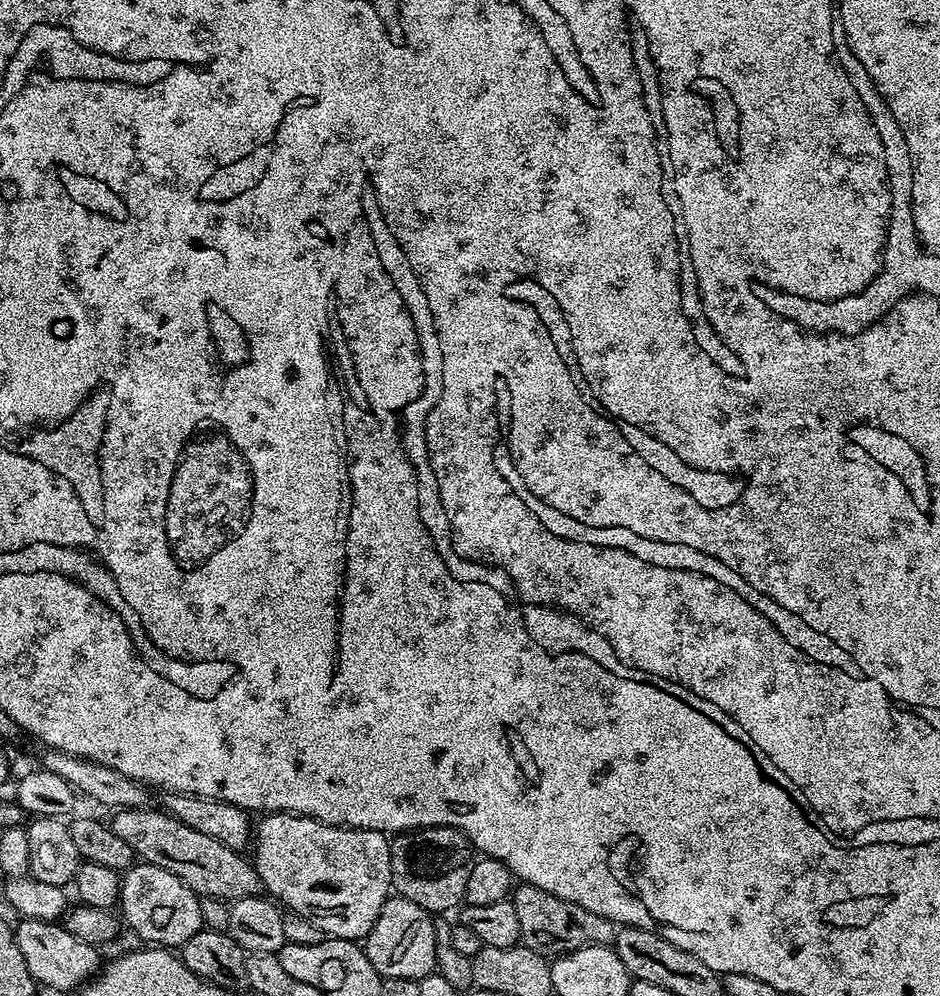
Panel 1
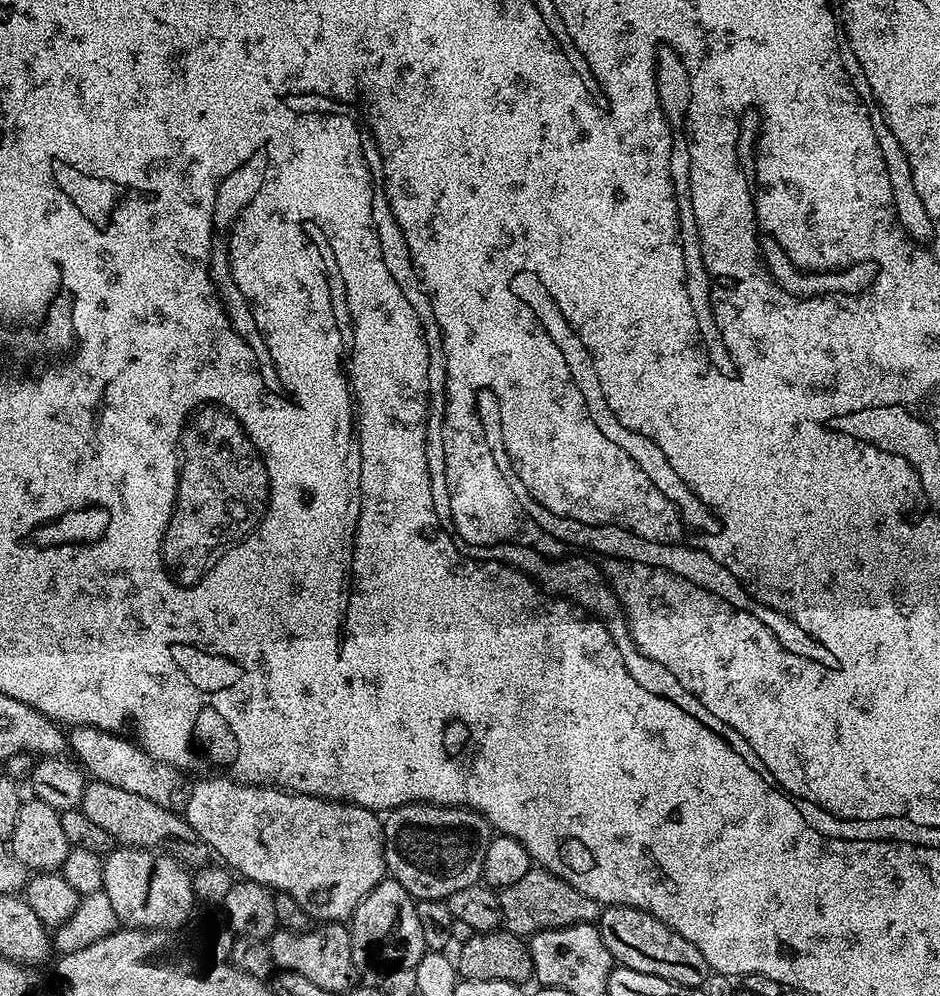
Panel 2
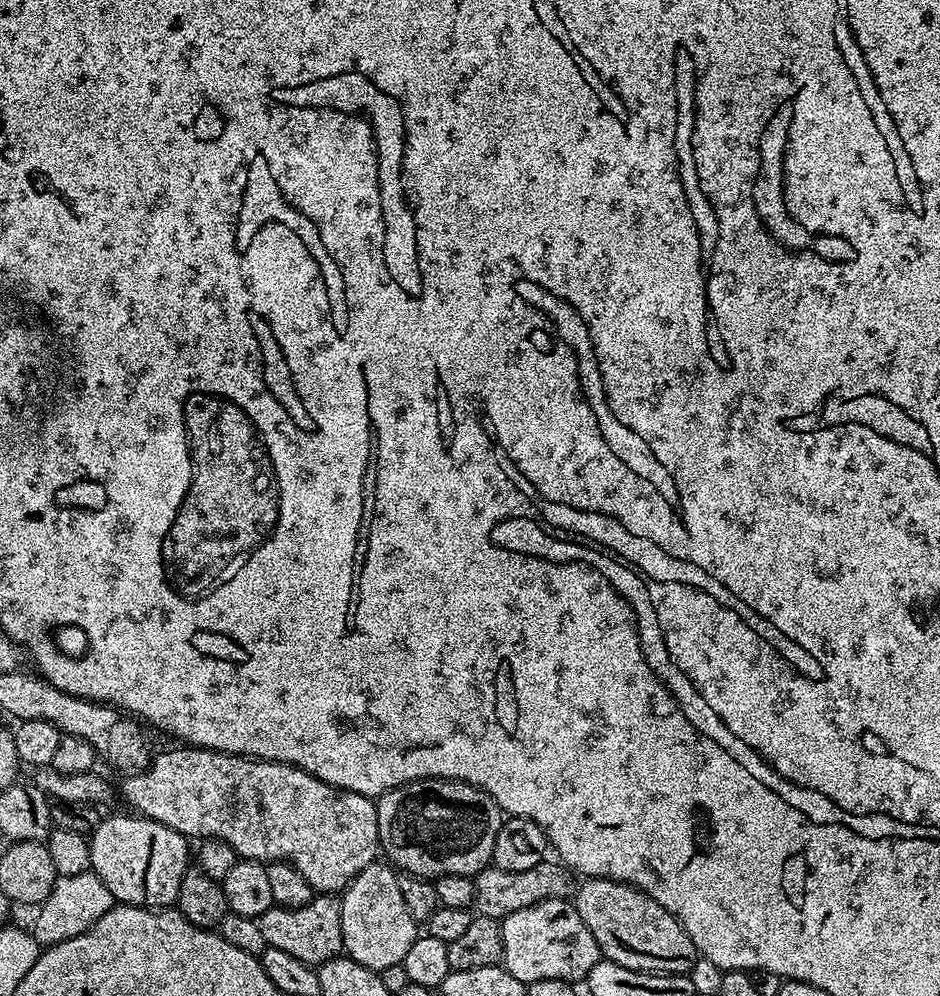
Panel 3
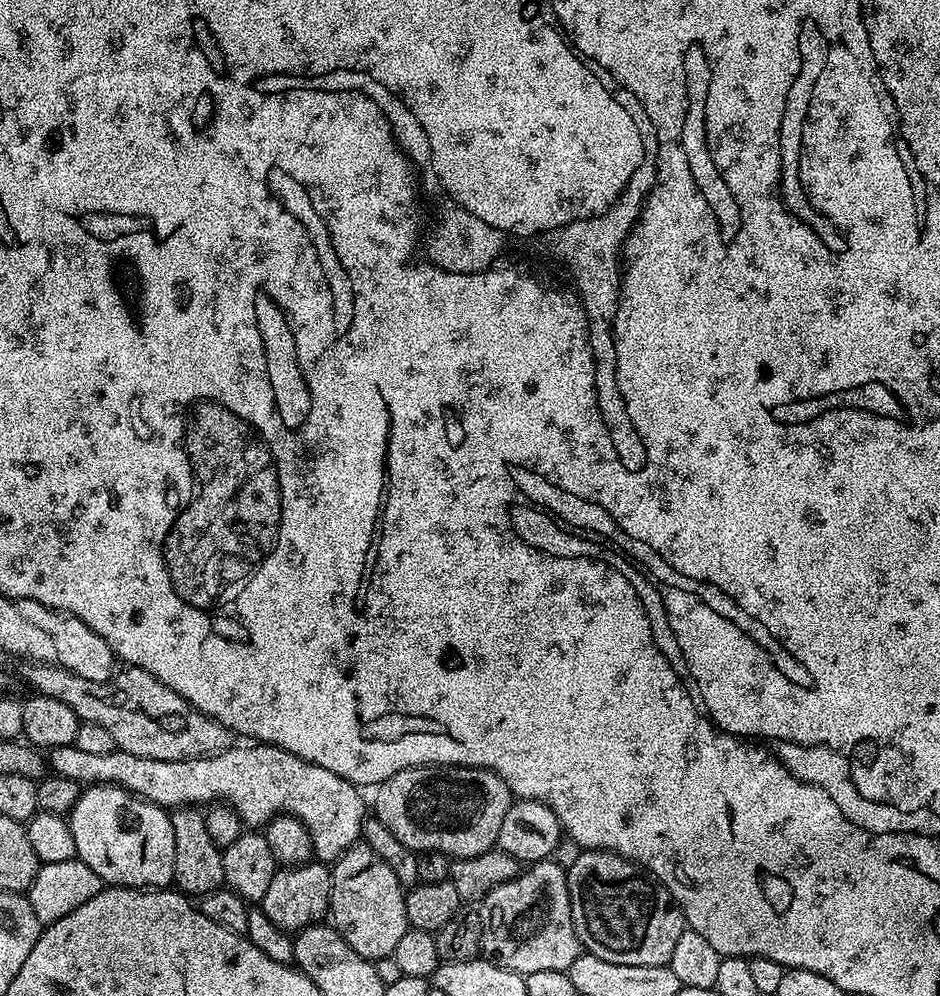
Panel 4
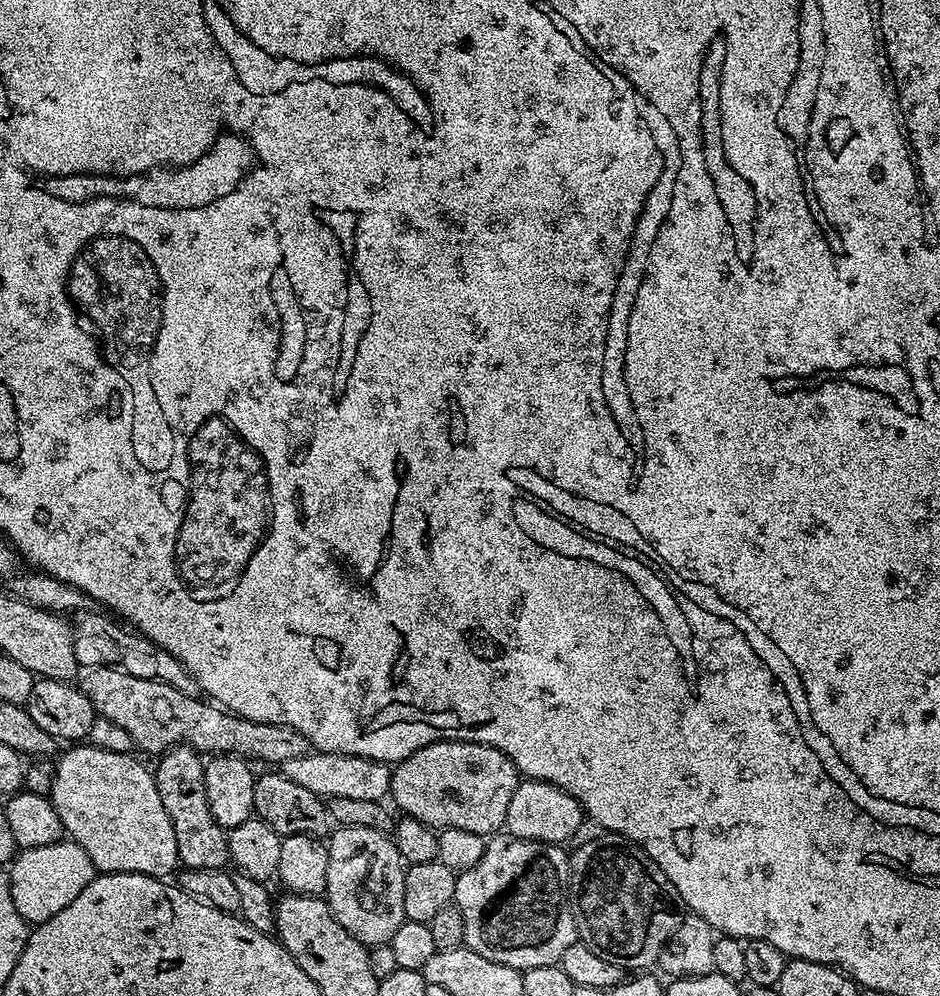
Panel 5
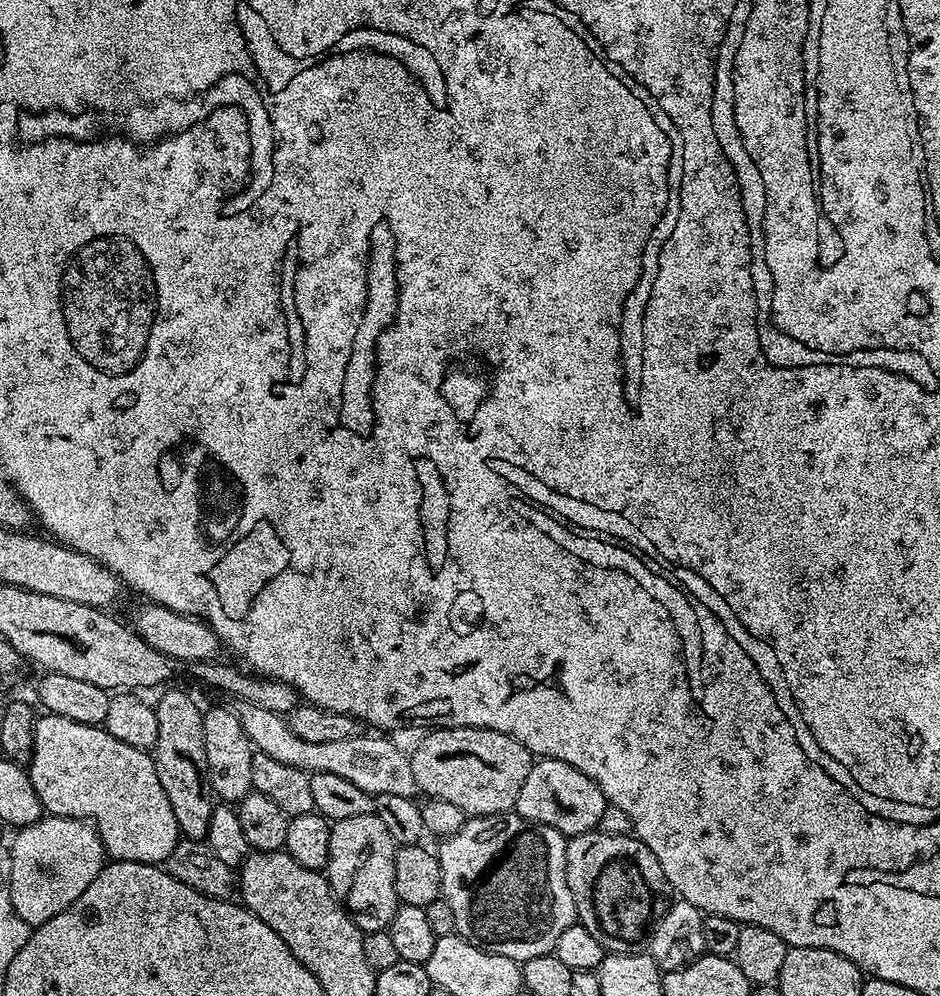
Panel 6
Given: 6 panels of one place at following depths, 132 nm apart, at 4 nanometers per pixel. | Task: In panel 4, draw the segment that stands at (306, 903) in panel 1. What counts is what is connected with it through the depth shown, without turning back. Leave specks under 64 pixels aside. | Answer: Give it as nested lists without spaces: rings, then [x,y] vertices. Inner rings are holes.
[[[259,742],[253,748],[233,746],[213,756],[203,756],[193,760],[151,760],[138,758],[138,754],[126,754],[122,751],[110,754],[89,754],[78,750],[75,744],[47,749],[47,767],[55,775],[72,779],[81,786],[94,784],[116,784],[151,804],[157,804],[165,810],[175,810],[189,806],[212,806],[217,802],[228,805],[240,815],[240,819],[252,830],[263,829],[278,814],[296,816],[310,830],[312,851],[315,859],[320,862],[335,862],[347,848],[361,839],[360,831],[366,819],[364,800],[360,797],[361,789],[351,784],[346,778],[338,778],[338,774],[330,774],[330,770],[322,770],[322,766],[306,762],[294,754],[272,744]]]

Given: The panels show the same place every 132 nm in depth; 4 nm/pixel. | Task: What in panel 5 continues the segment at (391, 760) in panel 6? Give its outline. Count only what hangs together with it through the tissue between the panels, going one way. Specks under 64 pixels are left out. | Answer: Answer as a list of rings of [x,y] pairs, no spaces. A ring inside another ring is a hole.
[[[98,610],[78,612],[74,616],[72,624],[74,654],[77,665],[81,669],[111,666],[122,672],[134,674],[134,678],[161,680],[166,682],[166,686],[174,686],[174,690],[182,690],[182,694],[197,695],[196,679],[188,673],[186,666],[182,666],[182,662],[178,662],[178,658],[174,658],[174,654],[162,650],[151,640],[147,640],[135,631],[121,626],[109,615],[103,614],[104,616],[102,616],[96,611]],[[119,626],[125,629],[119,628]],[[312,750],[307,756],[294,758],[283,764],[282,771],[286,778],[290,778],[290,782],[306,786],[306,790],[321,798],[366,798],[383,801],[392,787],[392,768],[380,760],[361,756]]]

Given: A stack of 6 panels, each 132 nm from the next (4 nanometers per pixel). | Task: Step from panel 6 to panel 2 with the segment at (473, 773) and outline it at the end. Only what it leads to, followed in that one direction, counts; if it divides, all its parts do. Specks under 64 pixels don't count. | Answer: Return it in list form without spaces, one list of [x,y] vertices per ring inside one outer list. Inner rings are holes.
[[[404,804],[393,808],[382,820],[384,826],[384,866],[387,875],[405,888],[413,900],[447,901],[450,894],[477,883],[483,877],[486,850],[494,835],[493,825],[480,812],[447,804]]]

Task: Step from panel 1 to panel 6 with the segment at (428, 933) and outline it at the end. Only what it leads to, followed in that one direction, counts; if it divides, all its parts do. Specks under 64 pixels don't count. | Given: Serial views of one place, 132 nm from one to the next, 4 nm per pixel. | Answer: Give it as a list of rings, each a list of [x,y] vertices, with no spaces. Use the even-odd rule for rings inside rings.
[[[374,814],[347,816],[335,821],[330,827],[330,854],[326,869],[328,885],[332,888],[332,895],[344,905],[348,917],[363,933],[385,931],[396,913],[398,901],[394,890],[394,858],[397,847],[390,838],[386,825]]]

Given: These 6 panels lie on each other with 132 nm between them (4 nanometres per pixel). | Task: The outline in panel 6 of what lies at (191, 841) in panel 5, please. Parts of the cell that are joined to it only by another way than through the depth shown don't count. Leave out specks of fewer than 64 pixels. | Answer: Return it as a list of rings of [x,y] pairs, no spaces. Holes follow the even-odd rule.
[[[176,686],[165,687],[159,693],[160,701],[154,704],[158,718],[158,742],[154,749],[158,782],[162,782],[162,790],[166,790],[166,798],[170,802],[170,810],[174,810],[181,837],[204,840],[214,807],[214,797],[206,775],[206,738],[202,738],[204,712],[182,689],[172,687]]]

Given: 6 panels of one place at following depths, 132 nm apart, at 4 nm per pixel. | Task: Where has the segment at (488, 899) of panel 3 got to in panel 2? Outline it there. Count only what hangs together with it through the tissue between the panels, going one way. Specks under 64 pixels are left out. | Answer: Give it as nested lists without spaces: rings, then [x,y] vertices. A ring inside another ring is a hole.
[[[534,866],[514,886],[506,886],[500,892],[503,927],[521,938],[530,938],[535,932],[551,928],[565,928],[575,924],[596,924],[600,919],[602,905],[594,898],[586,898],[574,886],[562,882],[546,869]]]

